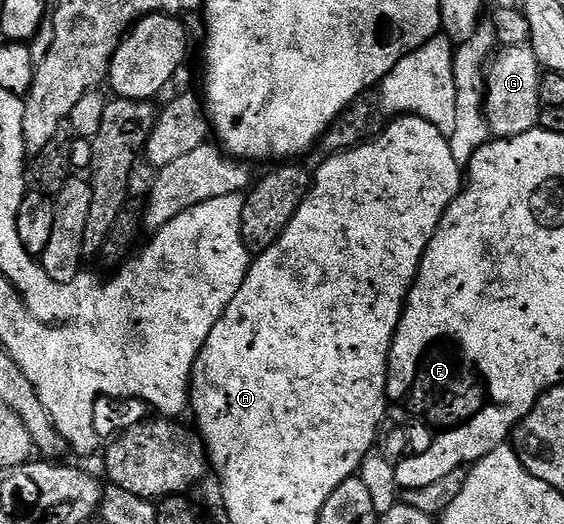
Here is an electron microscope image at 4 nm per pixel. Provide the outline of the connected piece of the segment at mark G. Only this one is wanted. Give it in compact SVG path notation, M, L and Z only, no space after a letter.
M507 46L496 51L495 57L490 61L485 75L485 119L489 125L490 135L494 139L514 138L523 136L523 132L538 129L541 120L541 97L539 84L541 83L542 68L537 62L535 52L528 46Z

